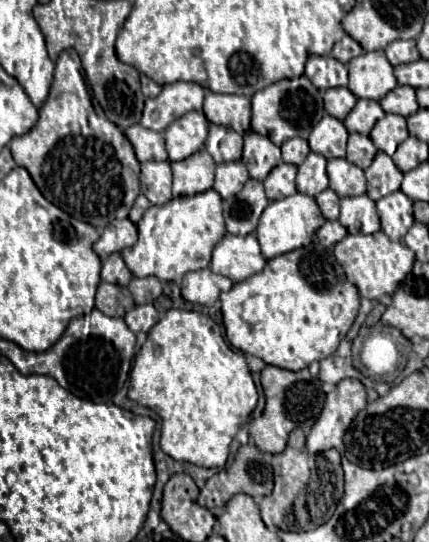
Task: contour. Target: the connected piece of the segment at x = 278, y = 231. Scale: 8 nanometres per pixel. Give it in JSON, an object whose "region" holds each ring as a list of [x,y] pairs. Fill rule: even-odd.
{"region":[[[295,193],[291,197],[271,201],[269,207],[265,207],[265,215],[261,215],[261,223],[257,225],[257,241],[261,245],[261,253],[265,259],[273,259],[277,255],[295,251],[299,247],[307,247],[317,233],[317,229],[325,223],[325,217],[321,215],[317,203],[313,197]]]}

